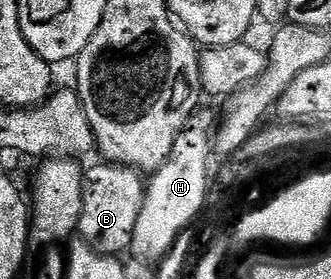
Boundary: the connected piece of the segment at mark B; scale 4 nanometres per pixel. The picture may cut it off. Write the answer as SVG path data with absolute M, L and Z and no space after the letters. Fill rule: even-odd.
M101 164L102 166L94 166L91 170L87 169L82 176L82 211L78 217L78 229L77 233L79 235L83 234L85 241L89 243L93 249L97 250L99 254L104 254L107 256L118 256L121 255L121 250L124 252L130 250L130 241L132 240L132 232L136 228L136 216L140 216L140 208L142 207L142 201L146 195L146 188L144 185L144 178L139 171L132 170L128 166L115 166L113 164Z

